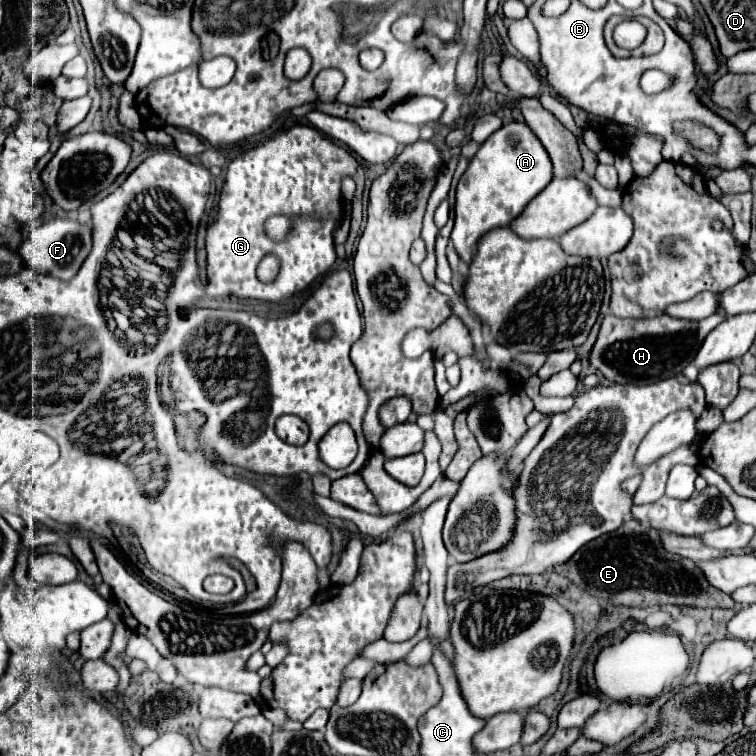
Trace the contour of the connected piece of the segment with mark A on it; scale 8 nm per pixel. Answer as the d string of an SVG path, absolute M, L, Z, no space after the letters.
M513 121L495 131L479 147L457 185L455 227L451 231L451 241L459 257L469 265L479 239L495 227L509 225L525 209L525 205L549 185L551 179L553 165L549 163L549 155L527 125Z

